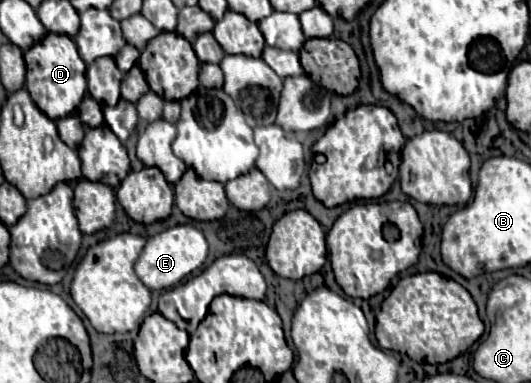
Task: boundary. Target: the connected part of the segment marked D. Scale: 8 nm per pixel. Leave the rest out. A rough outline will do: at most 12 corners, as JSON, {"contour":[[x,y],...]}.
{"contour":[[65,34],[25,52],[27,90],[59,120],[87,94],[85,64]]}

